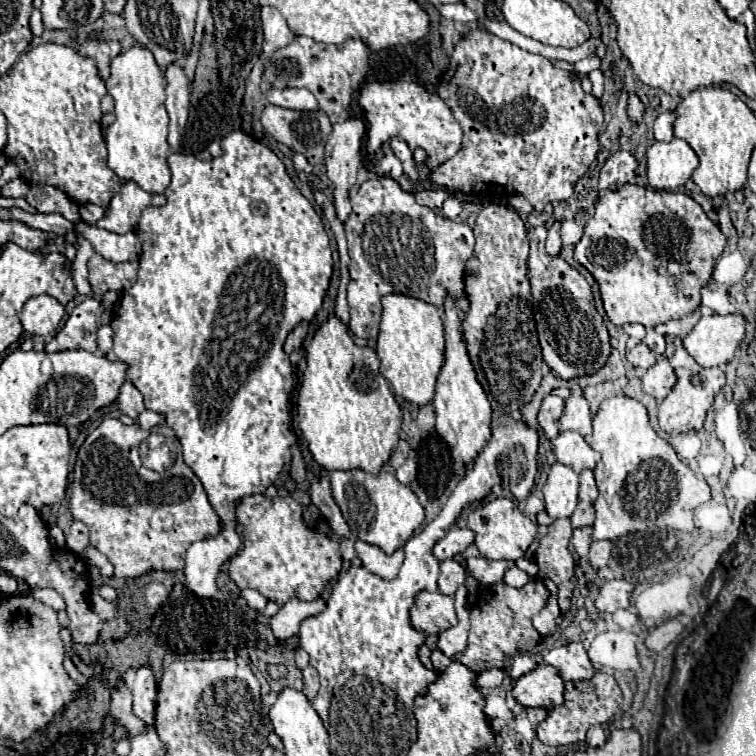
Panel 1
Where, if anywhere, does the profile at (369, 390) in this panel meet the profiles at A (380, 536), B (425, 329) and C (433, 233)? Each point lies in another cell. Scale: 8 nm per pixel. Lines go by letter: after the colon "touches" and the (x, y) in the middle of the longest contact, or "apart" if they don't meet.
A: touches (358, 468)
B: touches (382, 375)
C: touches (349, 330)

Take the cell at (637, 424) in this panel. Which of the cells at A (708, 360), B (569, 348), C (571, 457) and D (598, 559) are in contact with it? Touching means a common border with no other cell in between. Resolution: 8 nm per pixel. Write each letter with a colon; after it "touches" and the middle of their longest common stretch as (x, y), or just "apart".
A: apart
B: apart
C: touches (599, 456)
D: touches (603, 539)

